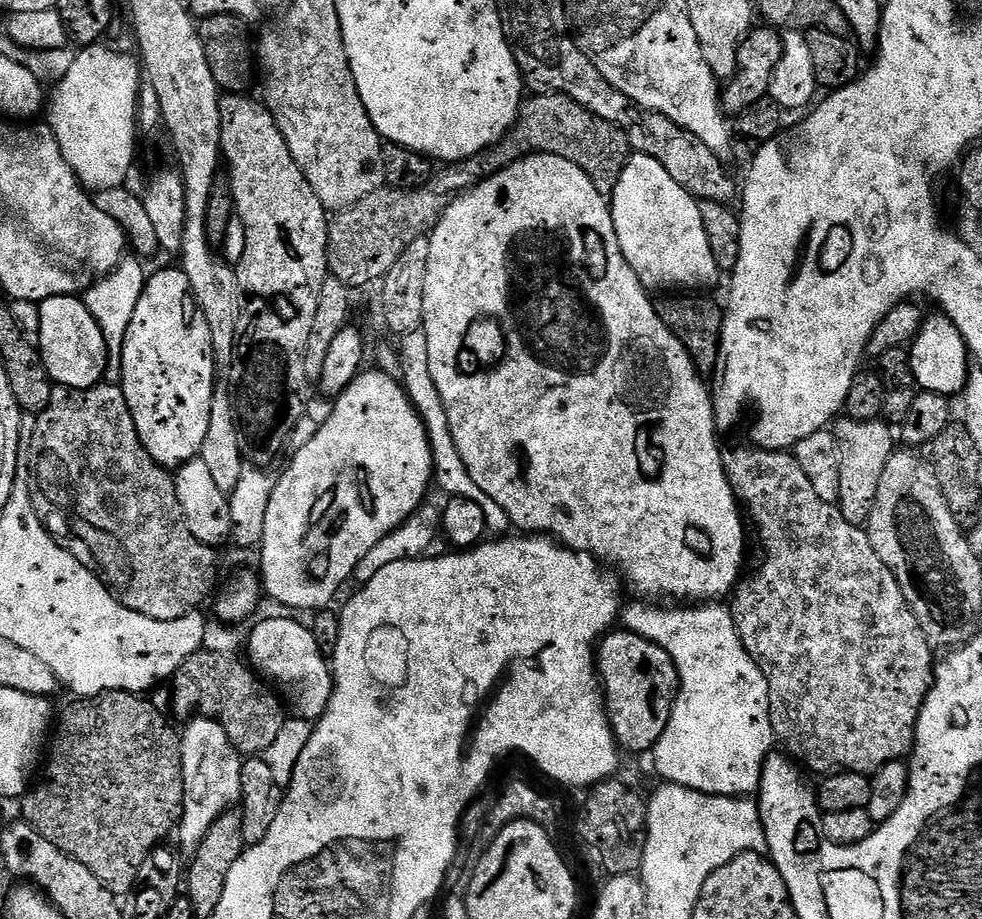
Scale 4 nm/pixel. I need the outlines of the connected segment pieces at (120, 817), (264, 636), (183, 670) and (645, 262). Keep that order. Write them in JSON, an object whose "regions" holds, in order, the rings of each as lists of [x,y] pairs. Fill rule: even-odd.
{"regions":[[[[104,692],[100,696],[89,696],[87,698],[76,698],[64,708],[64,713],[59,713],[58,719],[54,724],[54,735],[50,740],[50,747],[46,752],[46,763],[43,765],[44,777],[40,781],[29,787],[22,797],[24,803],[23,819],[33,827],[38,834],[47,841],[58,846],[83,866],[91,871],[102,882],[103,886],[113,892],[117,898],[124,898],[124,895],[131,893],[137,887],[139,872],[142,864],[152,851],[158,847],[168,836],[168,831],[177,827],[180,818],[180,808],[184,805],[184,783],[182,782],[182,754],[180,753],[180,732],[172,729],[168,725],[169,717],[159,712],[154,705],[143,695],[134,692]]],[[[264,620],[257,626],[256,632],[246,636],[246,650],[247,646],[249,656],[247,659],[250,661],[251,667],[265,681],[274,685],[275,691],[279,693],[283,703],[290,709],[291,715],[309,722],[319,720],[330,702],[332,670],[329,661],[326,659],[326,652],[320,649],[315,634],[306,625],[299,624],[296,620]]],[[[205,650],[186,658],[170,680],[171,715],[192,718],[199,713],[212,717],[223,726],[238,751],[245,757],[256,758],[274,742],[285,722],[286,708],[281,697],[243,659],[236,659],[235,655]]],[[[632,154],[610,195],[614,230],[626,262],[649,290],[708,290],[722,276],[714,262],[698,201],[654,158]]]]}

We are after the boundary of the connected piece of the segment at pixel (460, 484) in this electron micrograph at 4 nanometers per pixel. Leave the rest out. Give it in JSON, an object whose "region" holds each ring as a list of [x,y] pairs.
{"region":[[[424,331],[411,332],[399,337],[398,355],[400,358],[399,379],[404,385],[405,394],[410,398],[416,413],[426,426],[426,434],[432,447],[432,475],[435,487],[440,487],[445,492],[443,494],[445,497],[470,498],[470,502],[476,502],[478,506],[482,506],[482,514],[486,518],[489,533],[507,533],[512,528],[512,523],[506,510],[502,510],[502,506],[498,506],[498,502],[494,502],[490,494],[478,490],[474,478],[470,478],[470,470],[466,470],[466,464],[462,462],[462,456],[458,454],[458,446],[454,446],[454,438],[450,434],[450,422],[446,419],[446,410],[442,406],[441,396],[438,395],[438,386],[434,386],[434,377],[430,375],[430,346],[426,343]]]}

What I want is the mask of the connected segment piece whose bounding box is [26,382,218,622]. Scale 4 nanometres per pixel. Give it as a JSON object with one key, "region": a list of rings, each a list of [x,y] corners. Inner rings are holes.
{"region":[[[101,382],[95,384],[93,388],[87,388],[86,390],[78,390],[77,388],[61,388],[59,386],[53,387],[50,394],[50,406],[46,406],[46,410],[42,410],[36,416],[36,425],[34,426],[34,434],[32,435],[32,441],[30,442],[30,450],[27,454],[28,469],[30,470],[30,494],[32,495],[32,501],[34,502],[34,510],[38,514],[38,518],[44,523],[44,529],[49,532],[52,537],[55,538],[60,545],[74,558],[78,558],[78,562],[82,562],[82,566],[86,566],[86,570],[90,570],[96,575],[99,580],[102,581],[108,587],[108,592],[111,594],[118,603],[122,606],[126,606],[130,610],[134,610],[138,614],[146,614],[146,618],[154,618],[158,622],[170,622],[171,620],[177,620],[183,616],[188,615],[190,612],[195,612],[201,607],[200,603],[204,599],[211,597],[213,593],[217,591],[218,580],[216,584],[216,552],[217,549],[211,544],[203,544],[198,542],[198,538],[194,538],[194,534],[190,534],[190,526],[186,526],[186,518],[182,514],[182,506],[178,502],[178,494],[176,493],[176,481],[173,473],[169,469],[163,468],[158,462],[154,462],[154,458],[150,458],[150,454],[146,454],[146,446],[142,446],[142,438],[138,438],[138,430],[134,426],[134,418],[130,414],[130,406],[126,406],[126,398],[124,397],[124,391],[115,384],[107,382]]]}

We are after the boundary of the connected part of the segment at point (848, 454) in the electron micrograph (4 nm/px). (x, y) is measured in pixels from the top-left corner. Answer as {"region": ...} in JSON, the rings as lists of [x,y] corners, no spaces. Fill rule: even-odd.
{"region":[[[840,418],[835,421],[834,431],[840,455],[838,507],[842,518],[846,518],[846,522],[864,526],[870,518],[870,510],[874,502],[874,494],[878,492],[878,481],[882,478],[882,470],[886,468],[886,462],[894,451],[894,445],[892,445],[894,432],[880,418],[868,421]]]}

